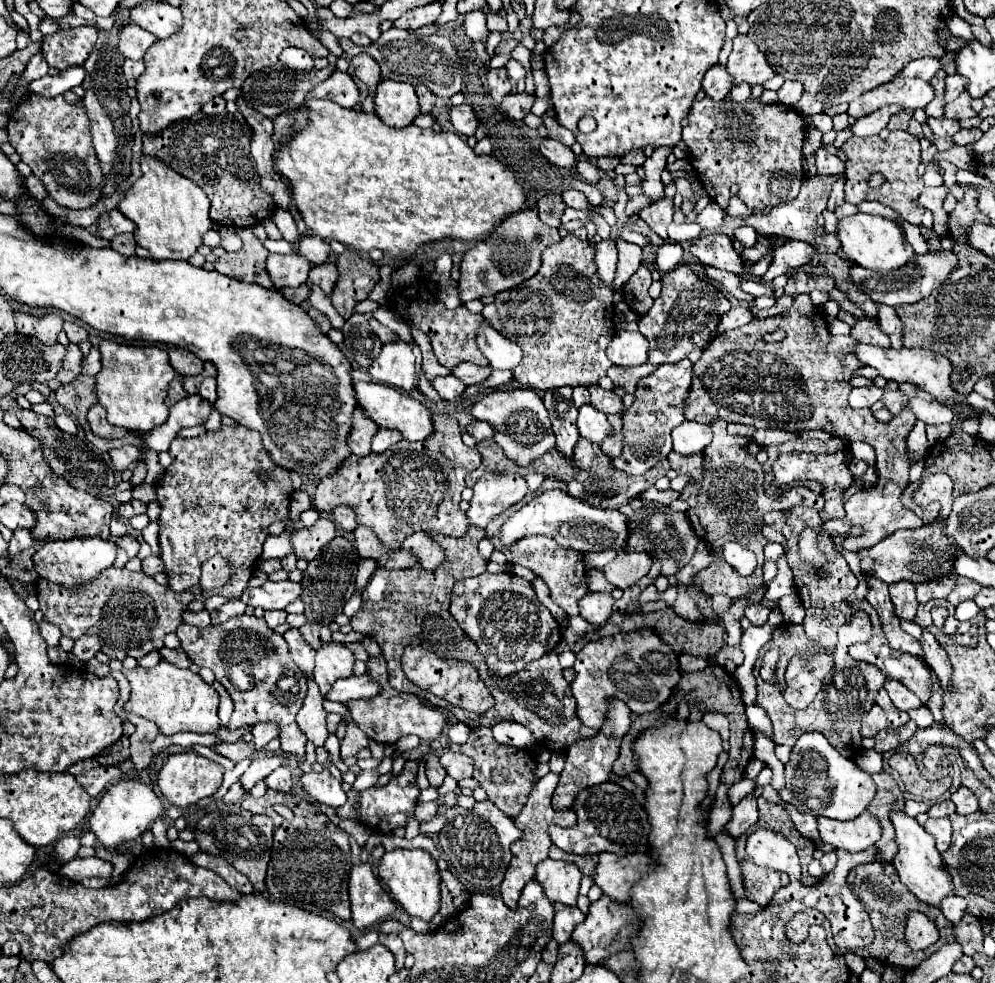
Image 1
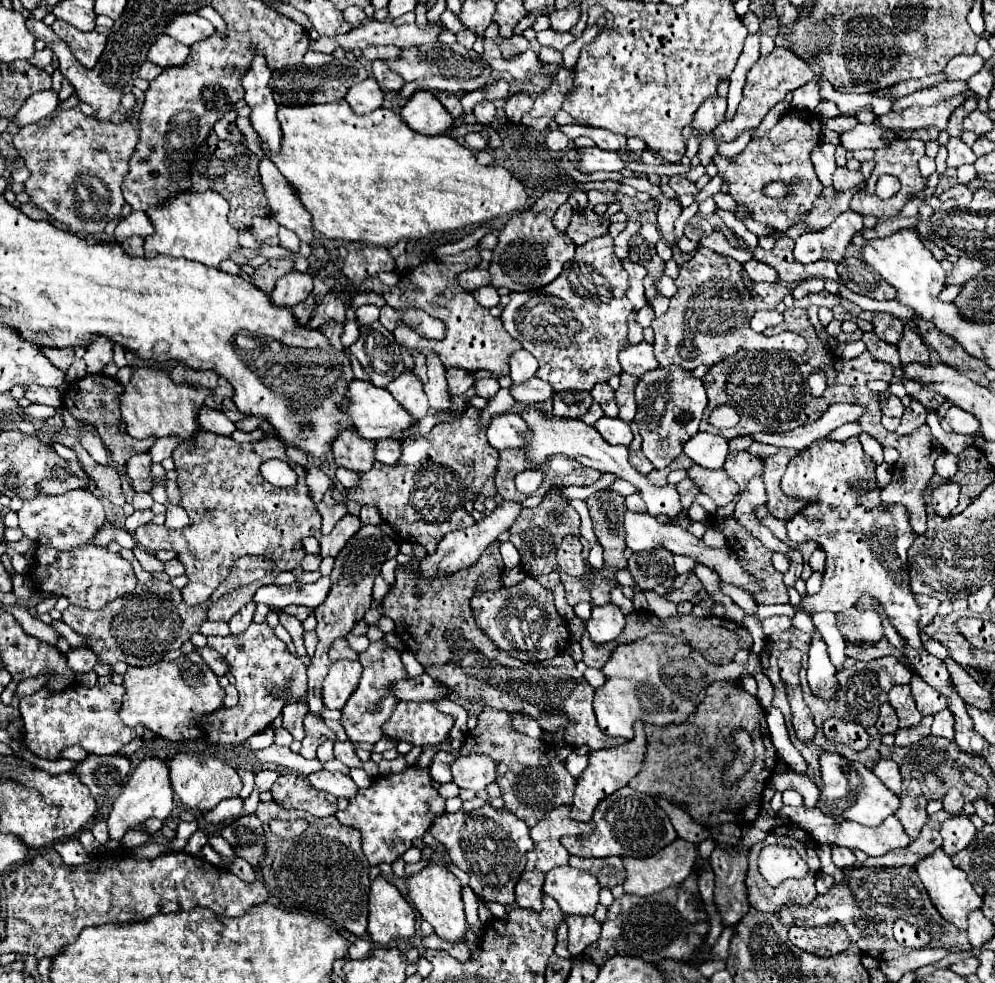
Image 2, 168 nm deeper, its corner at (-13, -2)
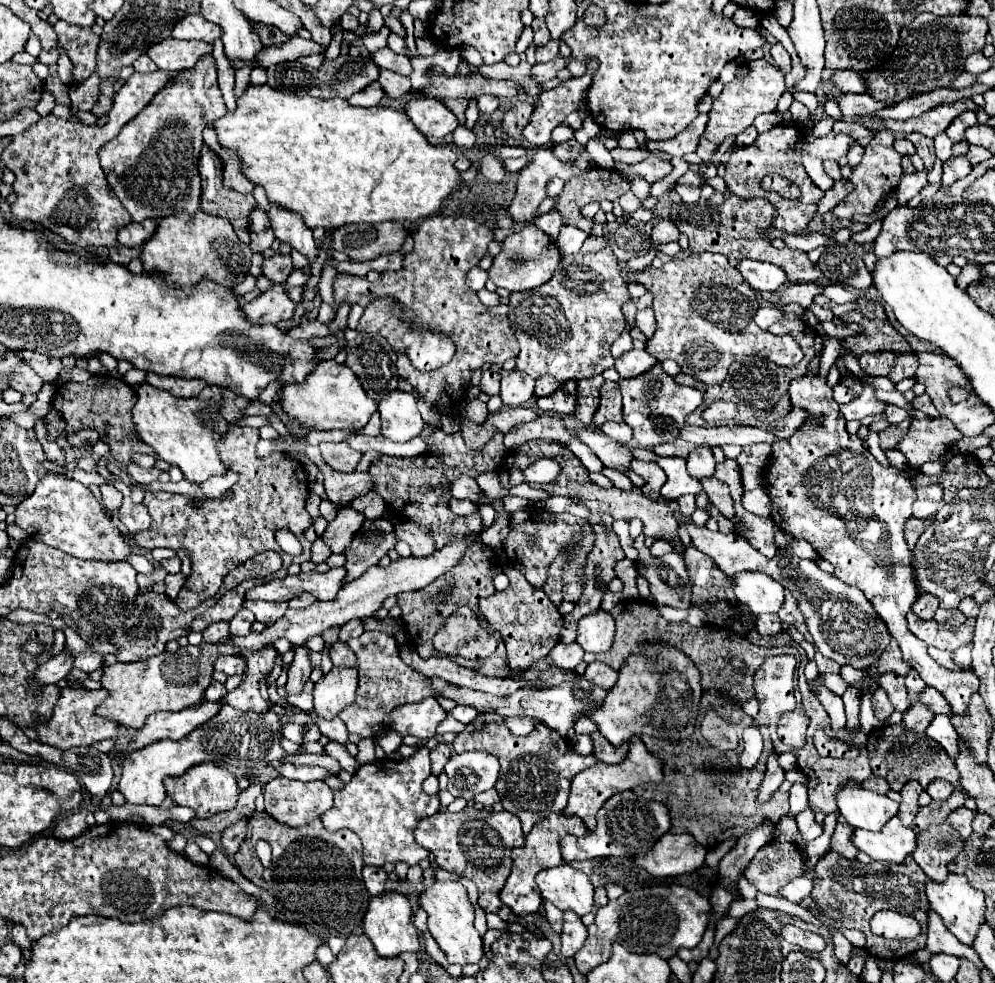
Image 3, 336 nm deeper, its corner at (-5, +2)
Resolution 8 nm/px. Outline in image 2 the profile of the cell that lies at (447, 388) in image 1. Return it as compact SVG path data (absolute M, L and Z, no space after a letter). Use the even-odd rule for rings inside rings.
M484 378L484 380L476 380L474 382L474 390L476 390L476 396L482 396L482 398L492 398L496 392L498 392L498 382L496 378Z

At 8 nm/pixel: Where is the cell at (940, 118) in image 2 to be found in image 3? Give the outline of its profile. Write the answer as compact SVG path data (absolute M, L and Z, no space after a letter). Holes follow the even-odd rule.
M958 100L954 104L944 104L938 108L932 108L930 112L922 114L920 118L910 118L910 120L884 120L884 126L896 134L910 134L918 132L924 134L926 138L936 138L936 134L944 132L954 118L958 118L962 112L972 110L976 112L978 106L972 100Z

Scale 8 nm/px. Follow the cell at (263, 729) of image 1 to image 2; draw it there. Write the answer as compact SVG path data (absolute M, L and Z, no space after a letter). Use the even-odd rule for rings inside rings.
M300 702L300 704L288 704L282 712L282 728L288 730L294 740L302 740L304 738L304 726L302 726L302 718L306 714L308 706L306 702Z

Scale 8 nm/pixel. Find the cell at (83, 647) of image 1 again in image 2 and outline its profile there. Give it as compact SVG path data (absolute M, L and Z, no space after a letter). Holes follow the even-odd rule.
M70 648L66 658L68 658L68 666L76 674L90 672L94 668L94 664L98 662L98 656L96 656L96 652L92 648Z

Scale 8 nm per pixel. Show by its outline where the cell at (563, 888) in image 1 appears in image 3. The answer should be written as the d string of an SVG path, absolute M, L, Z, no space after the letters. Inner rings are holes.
M560 864L538 874L536 884L544 900L550 900L560 910L572 910L578 916L584 916L592 910L594 904L594 886L590 878L572 868L570 864Z

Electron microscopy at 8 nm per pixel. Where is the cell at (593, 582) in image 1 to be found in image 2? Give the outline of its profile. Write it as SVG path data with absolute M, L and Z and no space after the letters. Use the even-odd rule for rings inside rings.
M640 590L640 592L646 596L650 608L654 610L654 614L656 614L658 618L666 618L666 616L674 616L674 614L676 614L676 604L674 604L674 602L658 596L658 594L652 592L652 590Z

